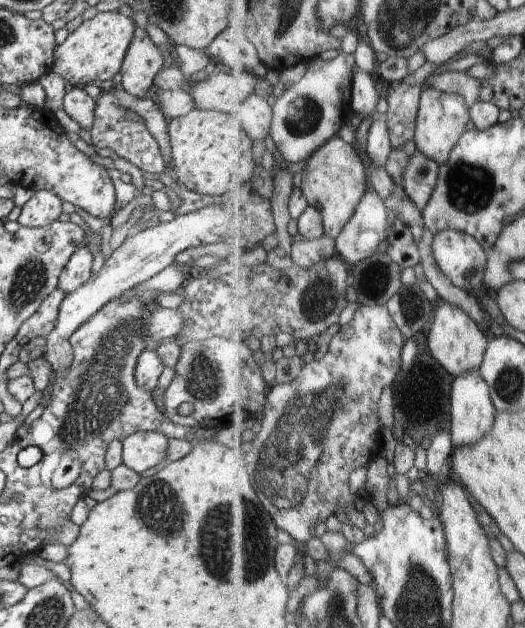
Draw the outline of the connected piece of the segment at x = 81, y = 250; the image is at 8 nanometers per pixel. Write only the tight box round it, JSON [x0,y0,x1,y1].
[58,244,93,295]

